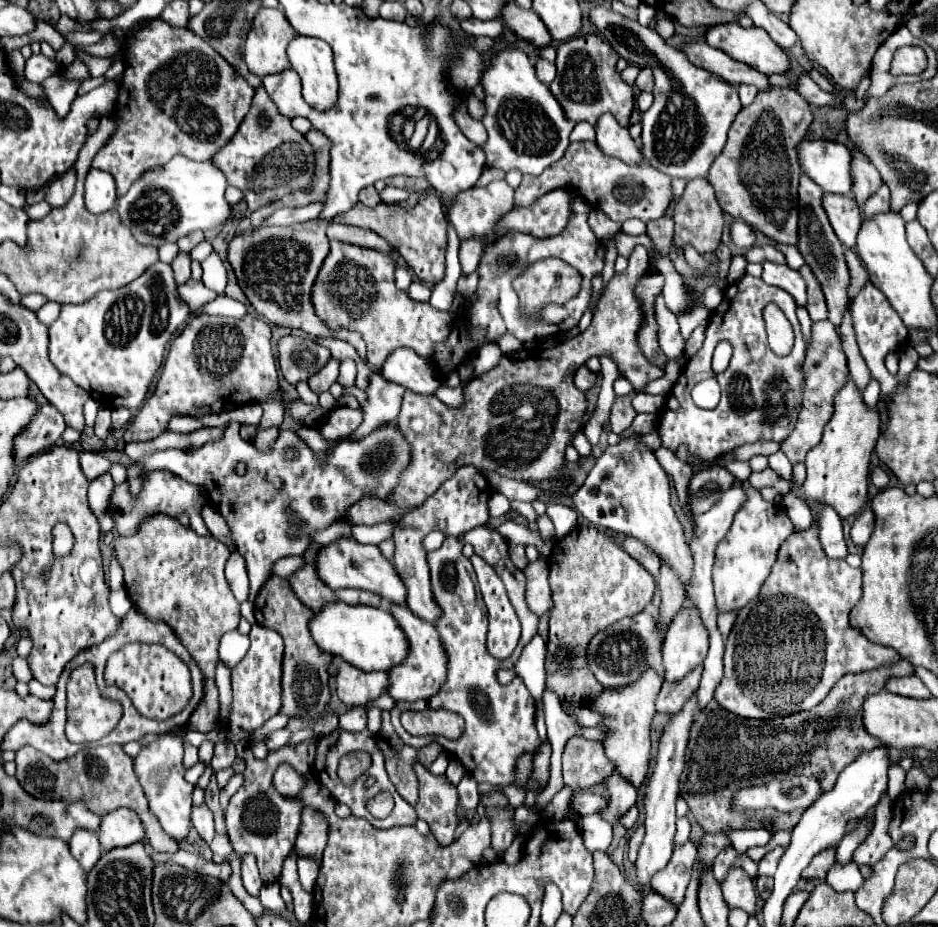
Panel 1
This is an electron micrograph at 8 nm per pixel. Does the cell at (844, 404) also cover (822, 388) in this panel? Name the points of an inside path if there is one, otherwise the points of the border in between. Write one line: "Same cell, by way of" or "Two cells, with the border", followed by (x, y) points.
Two cells, with the border (804, 463), (807, 453), (821, 442), (825, 425), (831, 420), (834, 413), (835, 395), (850, 380)

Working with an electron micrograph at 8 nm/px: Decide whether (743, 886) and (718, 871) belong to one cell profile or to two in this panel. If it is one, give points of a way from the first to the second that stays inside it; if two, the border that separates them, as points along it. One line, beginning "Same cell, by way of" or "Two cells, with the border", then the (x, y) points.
Two cells, with the border (719, 882), (721, 882), (725, 878), (725, 875), (727, 875), (727, 871), (732, 866), (742, 867), (747, 872), (747, 875), (749, 877), (754, 878)

